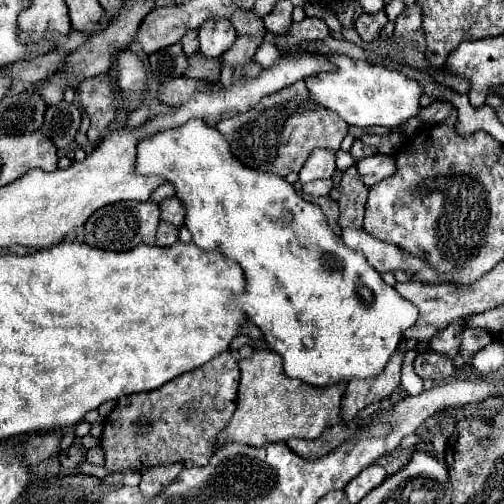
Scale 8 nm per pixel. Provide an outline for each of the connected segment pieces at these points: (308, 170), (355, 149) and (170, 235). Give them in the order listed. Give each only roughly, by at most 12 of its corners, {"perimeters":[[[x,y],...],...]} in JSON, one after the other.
{"perimeters":[[[314,149],[300,171],[300,183],[332,177],[334,151]],[[356,139],[350,153],[354,159],[376,155],[374,147],[364,145]],[[172,223],[158,225],[156,245],[174,245],[178,227]]]}

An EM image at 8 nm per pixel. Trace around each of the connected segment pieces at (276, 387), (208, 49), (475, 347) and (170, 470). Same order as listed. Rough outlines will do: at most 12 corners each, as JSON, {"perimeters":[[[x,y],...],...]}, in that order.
{"perimeters":[[[274,351],[240,361],[222,443],[316,439],[346,383],[288,379]],[[226,17],[208,19],[200,29],[200,51],[220,57],[236,31]],[[466,327],[460,355],[470,365],[472,355],[492,343],[486,329]],[[182,463],[142,471],[144,497],[158,495],[182,471]]]}

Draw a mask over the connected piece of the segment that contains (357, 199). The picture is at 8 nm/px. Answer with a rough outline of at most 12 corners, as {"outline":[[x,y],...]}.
{"outline":[[355,165],[340,181],[340,227],[362,229],[368,187]]}

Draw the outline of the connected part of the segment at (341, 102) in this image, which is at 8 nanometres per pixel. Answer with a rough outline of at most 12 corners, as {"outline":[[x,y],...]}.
{"outline":[[346,55],[306,81],[348,125],[396,129],[420,113],[422,87]]}

